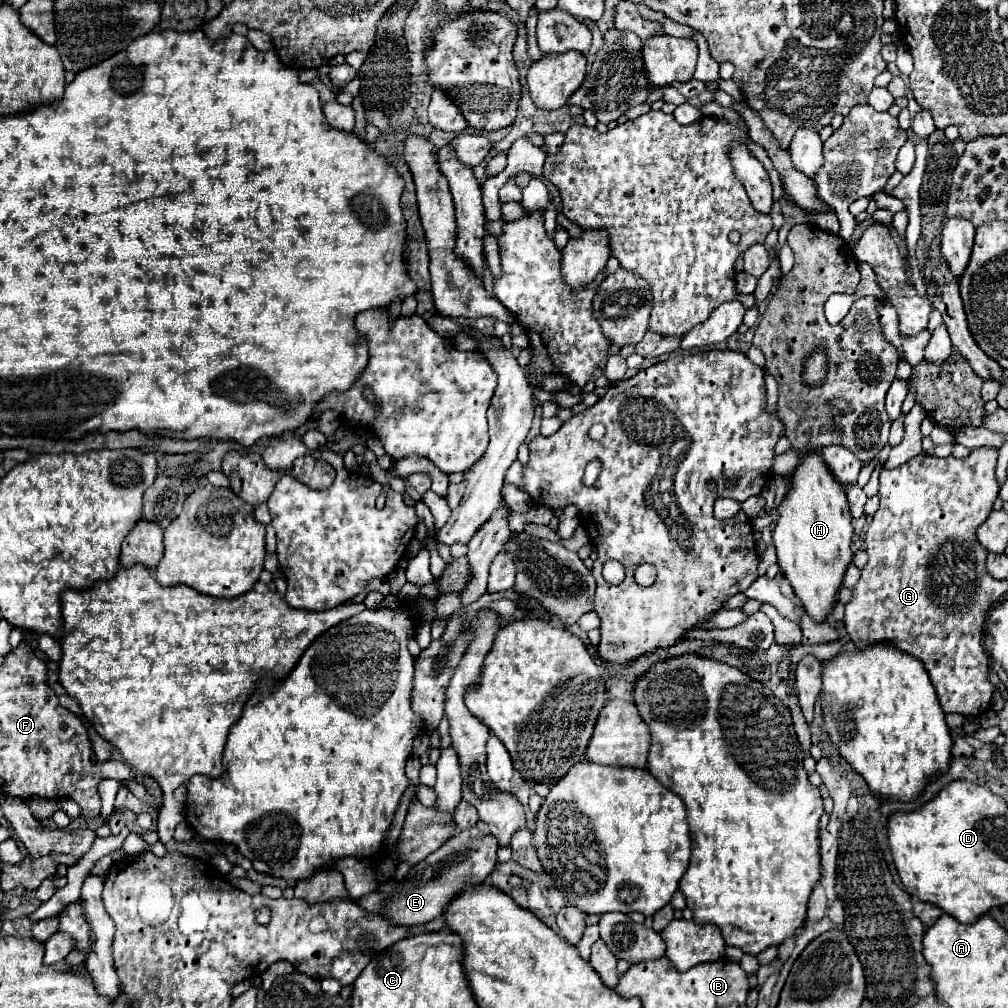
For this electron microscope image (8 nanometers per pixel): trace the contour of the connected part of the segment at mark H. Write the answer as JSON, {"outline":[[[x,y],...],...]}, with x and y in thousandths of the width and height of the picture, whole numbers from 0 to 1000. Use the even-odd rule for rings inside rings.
{"outline":[[[802,448],[786,470],[786,480],[772,504],[772,520],[766,536],[772,550],[772,562],[782,573],[788,589],[808,617],[817,617],[825,607],[839,563],[845,560],[845,512],[835,480],[827,478],[823,466],[812,448]]]}

